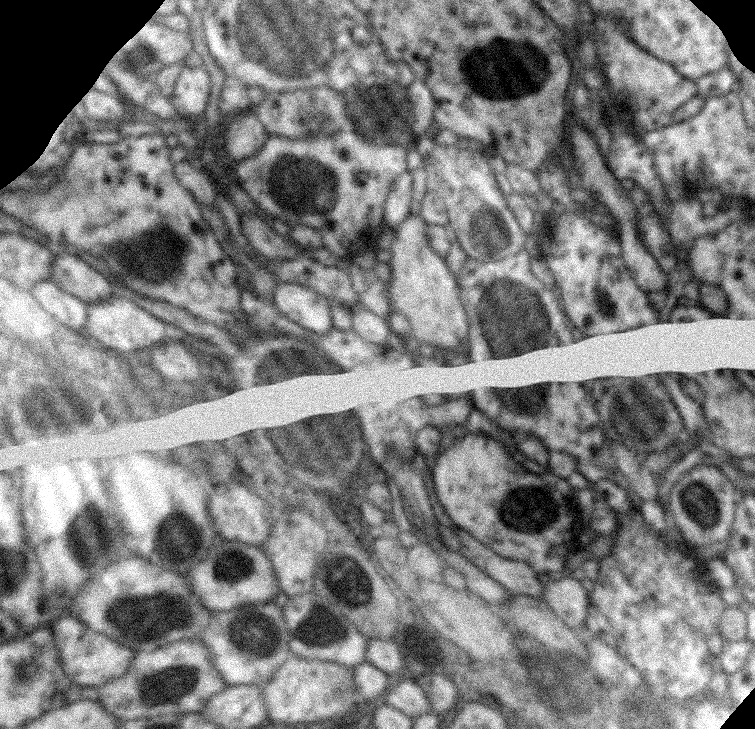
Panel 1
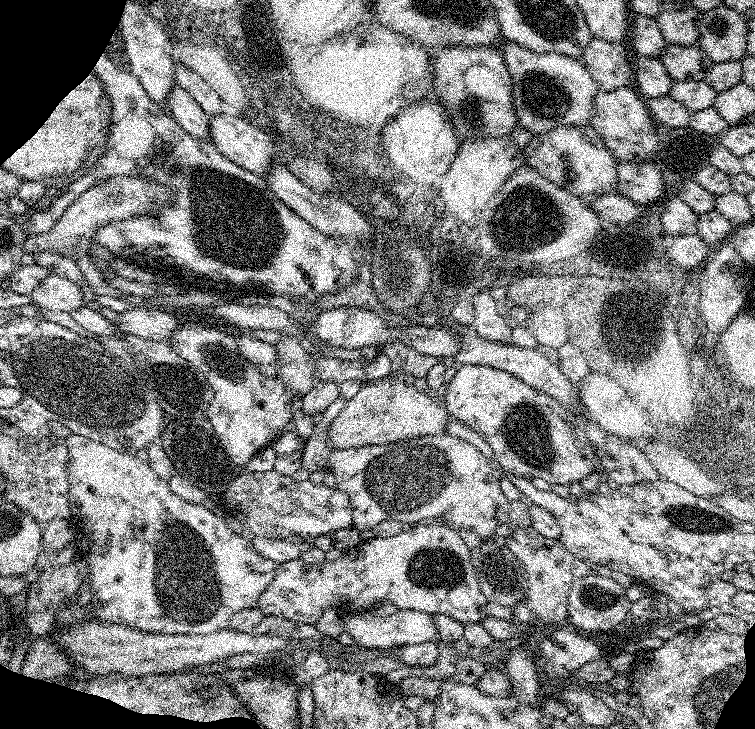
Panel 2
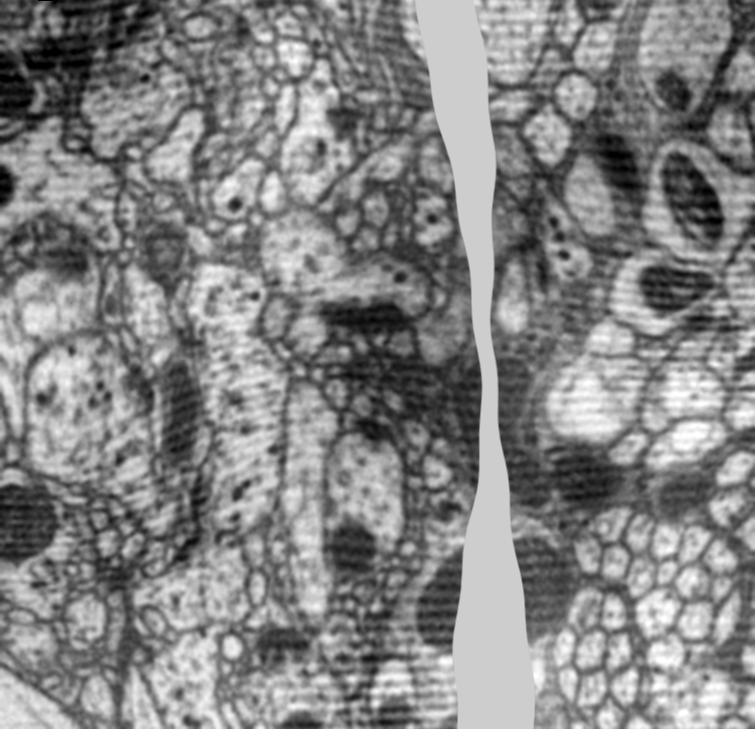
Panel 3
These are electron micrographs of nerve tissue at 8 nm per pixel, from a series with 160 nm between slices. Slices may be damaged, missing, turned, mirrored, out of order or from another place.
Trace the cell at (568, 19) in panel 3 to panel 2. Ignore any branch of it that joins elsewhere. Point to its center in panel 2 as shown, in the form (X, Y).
(186, 112)

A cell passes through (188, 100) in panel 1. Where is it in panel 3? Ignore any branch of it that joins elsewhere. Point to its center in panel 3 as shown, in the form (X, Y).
(294, 56)

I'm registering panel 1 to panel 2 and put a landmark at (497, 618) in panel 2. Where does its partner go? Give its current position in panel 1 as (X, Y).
(674, 379)

